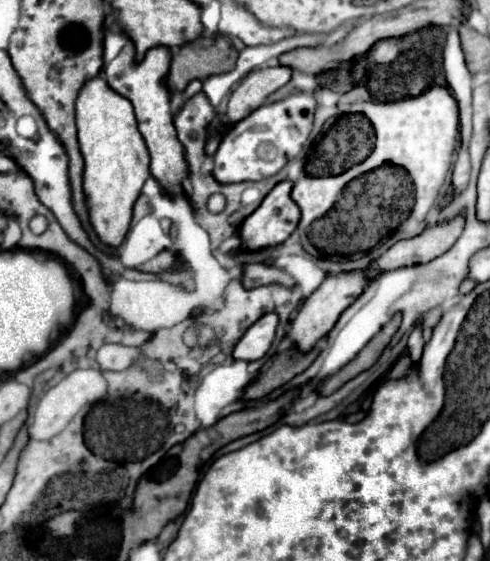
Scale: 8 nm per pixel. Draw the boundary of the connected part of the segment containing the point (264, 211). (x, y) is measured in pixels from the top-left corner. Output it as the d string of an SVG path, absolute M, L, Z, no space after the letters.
M281 181L273 187L273 191L263 199L263 203L243 221L239 227L239 239L241 239L241 249L243 251L259 251L259 249L269 249L279 243L283 243L297 227L299 223L299 207L295 201L291 201L291 181Z

